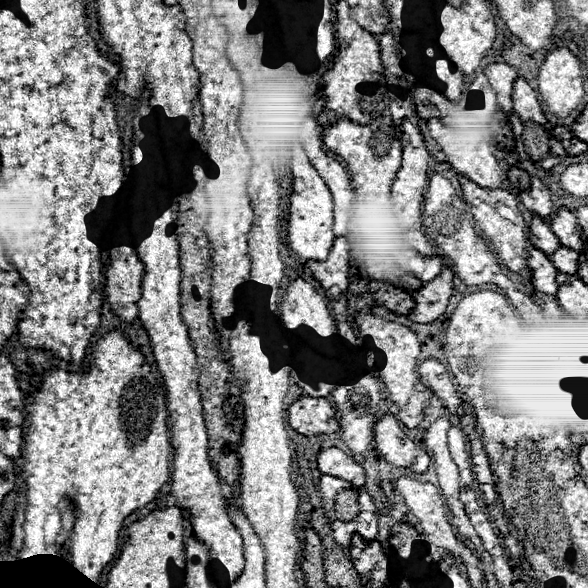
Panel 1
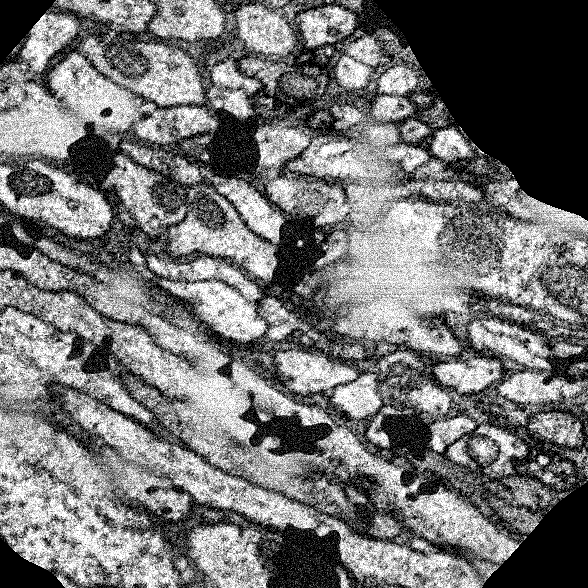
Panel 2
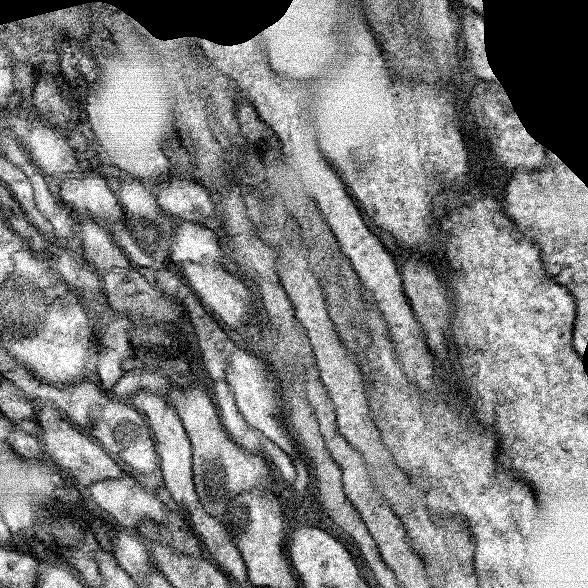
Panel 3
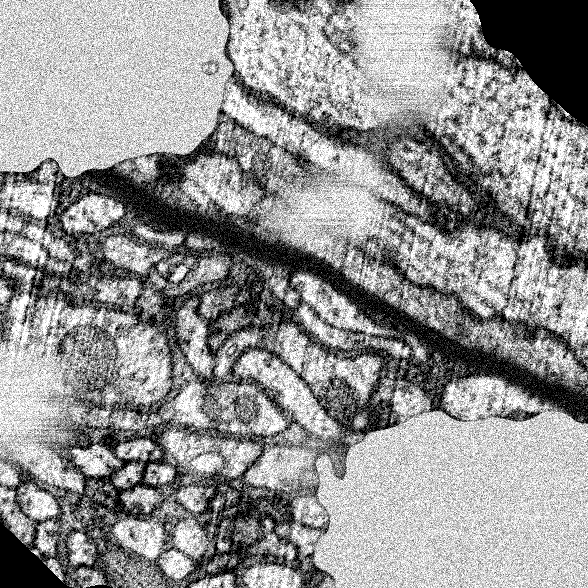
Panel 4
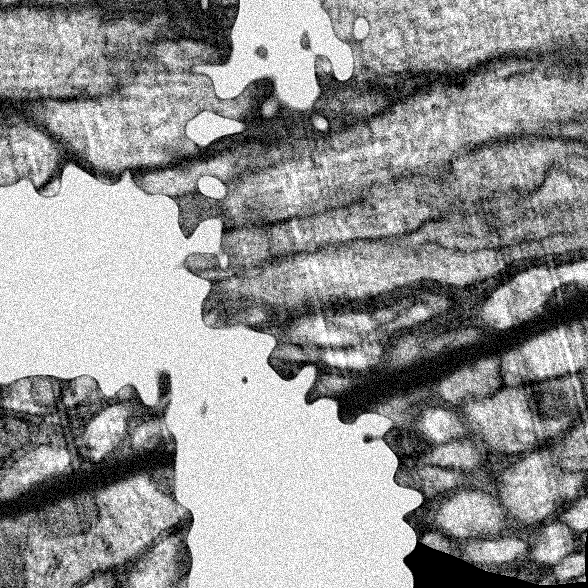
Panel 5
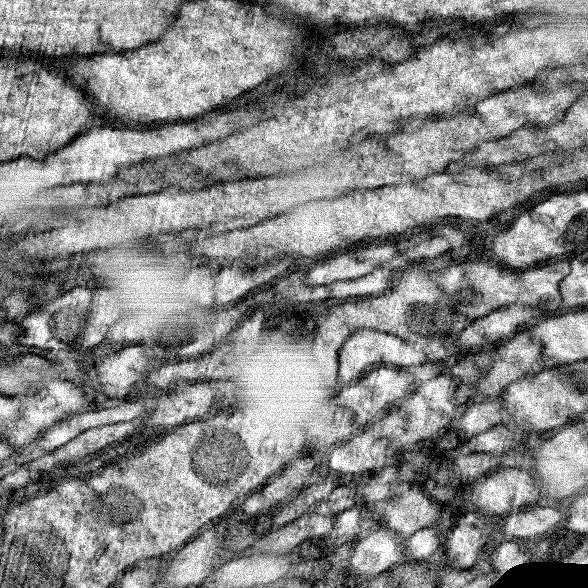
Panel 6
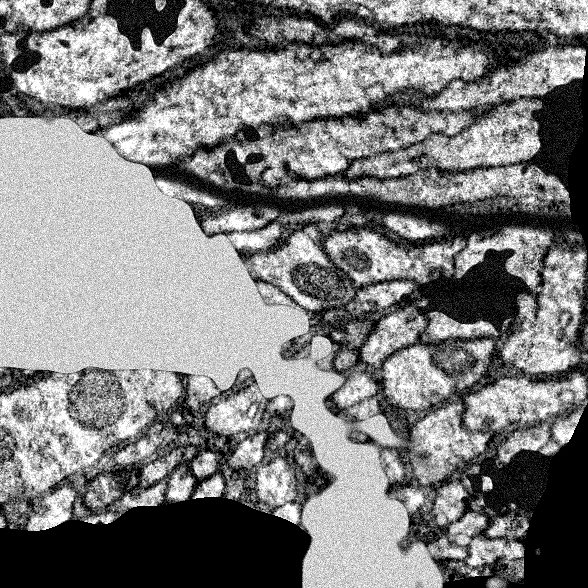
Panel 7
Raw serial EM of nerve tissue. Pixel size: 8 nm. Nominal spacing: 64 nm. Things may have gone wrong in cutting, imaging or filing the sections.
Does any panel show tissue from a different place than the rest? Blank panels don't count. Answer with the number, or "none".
none

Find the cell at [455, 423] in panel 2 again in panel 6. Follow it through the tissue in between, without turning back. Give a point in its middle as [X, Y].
[106, 309]

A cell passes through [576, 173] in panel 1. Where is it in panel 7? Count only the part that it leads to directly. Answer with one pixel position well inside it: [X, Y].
[276, 482]

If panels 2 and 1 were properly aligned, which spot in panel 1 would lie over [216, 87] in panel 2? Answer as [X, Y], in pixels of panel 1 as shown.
[488, 82]

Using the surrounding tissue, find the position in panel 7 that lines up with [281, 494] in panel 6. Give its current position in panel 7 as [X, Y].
[155, 449]

